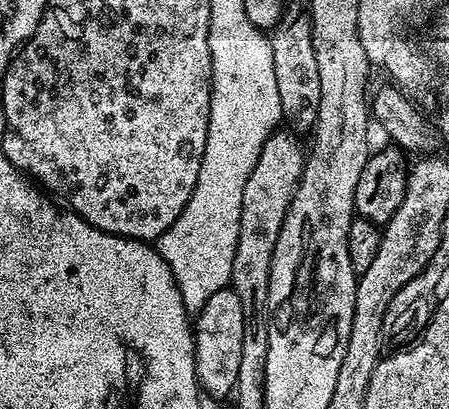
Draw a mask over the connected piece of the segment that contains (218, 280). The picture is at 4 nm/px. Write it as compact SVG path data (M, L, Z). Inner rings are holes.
M272 43L253 44L253 56L241 56L241 64L237 64L237 68L241 68L241 72L237 73L237 76L241 76L241 80L229 80L229 92L225 92L225 108L217 108L217 112L209 112L207 126L209 148L213 148L213 152L221 148L221 156L209 156L209 152L203 150L199 178L187 206L181 211L179 218L175 218L173 225L155 241L157 251L161 253L175 278L177 289L183 298L183 306L190 314L200 312L207 298L211 298L211 294L230 287L235 262L235 246L239 242L243 186L247 186L247 178L251 178L251 170L255 170L257 153L268 138L265 132L261 132L261 128L269 128L269 124L274 124L273 116L278 116L277 104L273 104L275 62ZM233 116L237 116L237 128L241 128L241 132L233 132ZM245 116L249 116L249 124L241 124Z

